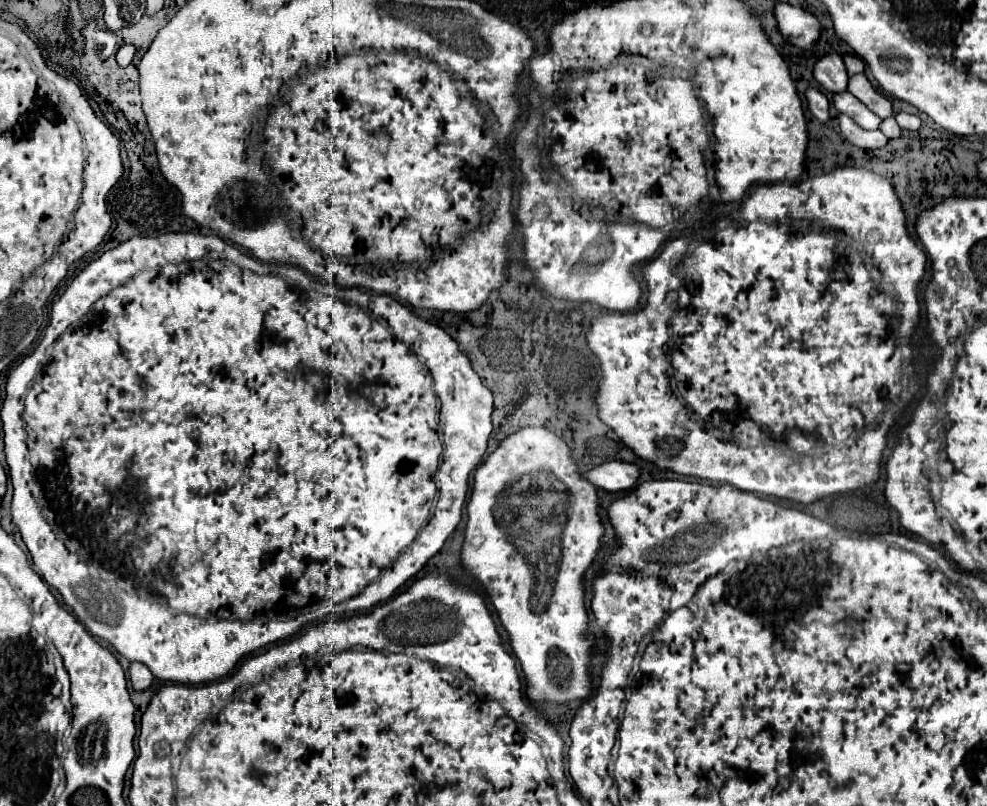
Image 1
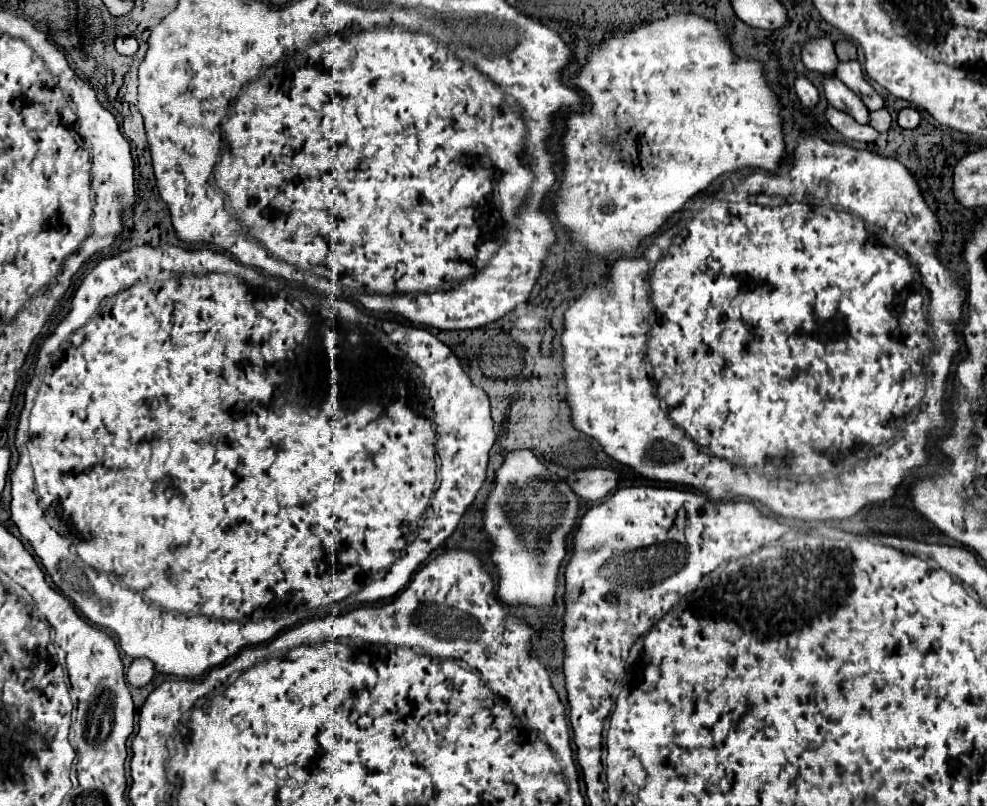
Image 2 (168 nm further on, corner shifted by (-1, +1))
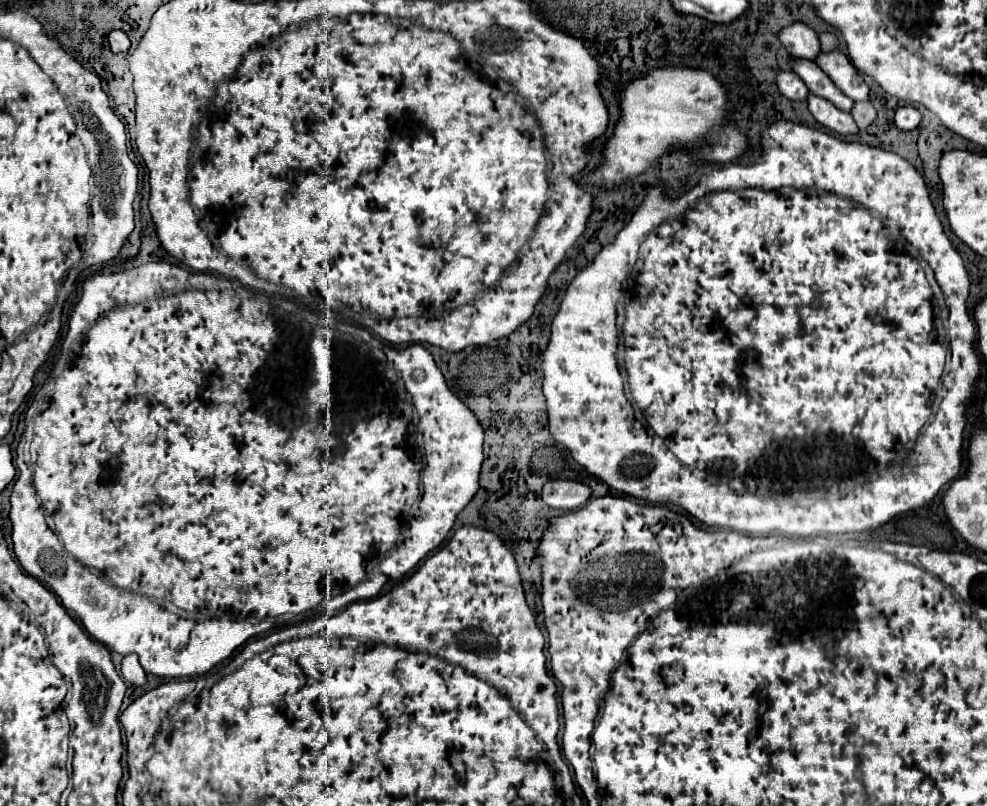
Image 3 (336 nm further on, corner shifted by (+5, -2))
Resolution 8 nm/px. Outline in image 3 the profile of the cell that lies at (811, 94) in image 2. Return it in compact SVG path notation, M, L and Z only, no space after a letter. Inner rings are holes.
M780 71L776 83L778 83L778 89L784 97L788 97L792 101L806 101L808 99L808 87L796 73Z

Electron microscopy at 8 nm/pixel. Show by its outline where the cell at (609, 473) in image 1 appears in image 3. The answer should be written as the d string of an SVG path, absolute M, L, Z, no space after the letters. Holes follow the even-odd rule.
M554 479L548 481L542 489L542 499L546 505L562 511L572 511L582 507L592 495L592 489L580 481Z

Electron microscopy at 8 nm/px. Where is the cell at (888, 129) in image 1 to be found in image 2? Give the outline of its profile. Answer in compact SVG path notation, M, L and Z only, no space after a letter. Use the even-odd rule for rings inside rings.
M880 108L880 110L874 110L870 112L870 122L868 122L874 130L878 132L886 132L890 128L890 114L886 108Z

